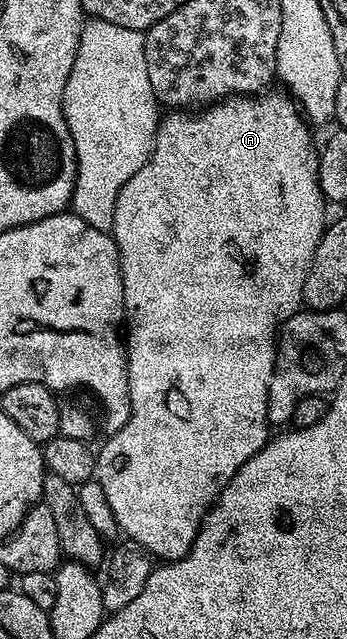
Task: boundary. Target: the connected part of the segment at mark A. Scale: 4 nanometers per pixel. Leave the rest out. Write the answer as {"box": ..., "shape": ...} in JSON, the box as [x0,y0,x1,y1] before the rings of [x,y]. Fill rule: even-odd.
{"box":[94,91,329,562],"shape":[[[264,91],[254,95],[245,97],[226,97],[223,101],[216,101],[214,105],[200,108],[198,111],[171,111],[166,114],[159,122],[159,130],[155,132],[155,146],[151,152],[151,157],[145,163],[145,167],[141,167],[141,171],[137,171],[137,175],[133,175],[133,179],[129,179],[129,183],[125,183],[125,187],[121,187],[121,191],[117,195],[117,211],[113,211],[113,227],[110,232],[115,238],[115,246],[119,249],[119,266],[123,272],[123,308],[125,310],[125,352],[127,354],[127,378],[129,379],[129,399],[131,400],[131,414],[129,415],[129,423],[125,423],[125,427],[121,427],[121,431],[111,433],[108,441],[103,446],[98,447],[97,456],[95,458],[94,480],[99,481],[99,489],[103,492],[103,497],[107,500],[107,505],[111,508],[111,513],[115,516],[115,521],[119,524],[119,529],[124,533],[128,542],[137,544],[146,549],[152,558],[158,559],[160,562],[180,561],[187,552],[193,547],[195,536],[198,535],[203,520],[207,518],[207,513],[212,505],[215,504],[221,491],[229,483],[229,479],[233,479],[233,475],[245,463],[249,463],[249,459],[253,459],[253,455],[257,455],[257,451],[261,451],[261,447],[265,447],[269,440],[269,422],[267,419],[267,392],[269,391],[269,383],[271,376],[275,370],[275,346],[280,328],[283,322],[288,321],[293,314],[300,312],[303,305],[303,284],[307,278],[307,272],[311,266],[313,255],[317,251],[319,241],[323,237],[323,230],[329,224],[329,216],[327,217],[327,209],[325,206],[325,198],[322,189],[319,186],[319,154],[317,145],[311,142],[312,126],[305,120],[300,108],[295,104],[294,97],[286,92],[271,93],[272,91]]]}

